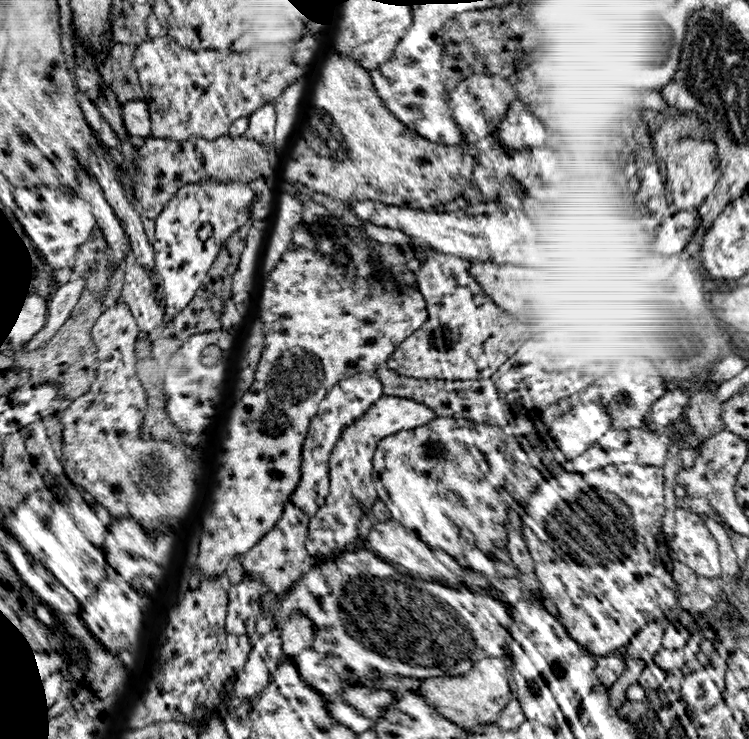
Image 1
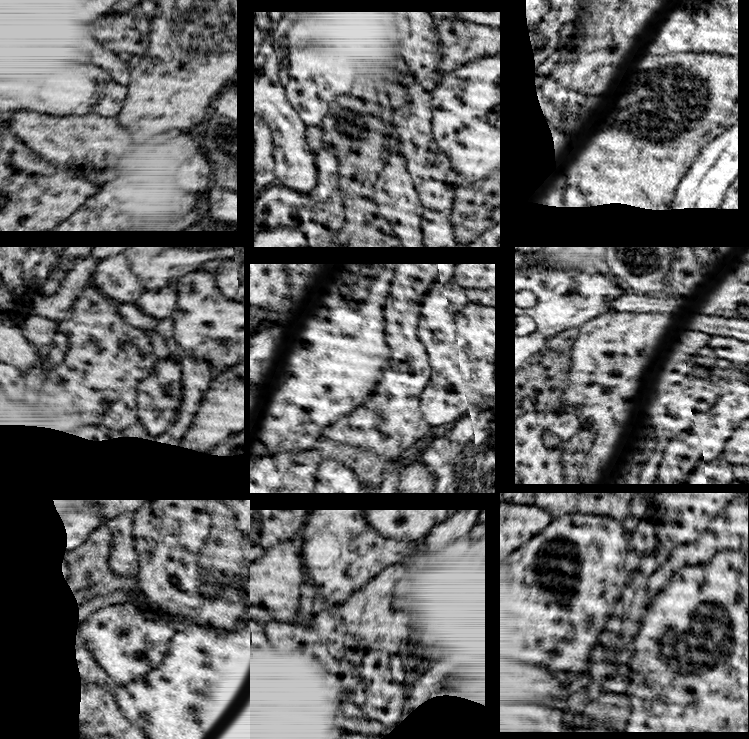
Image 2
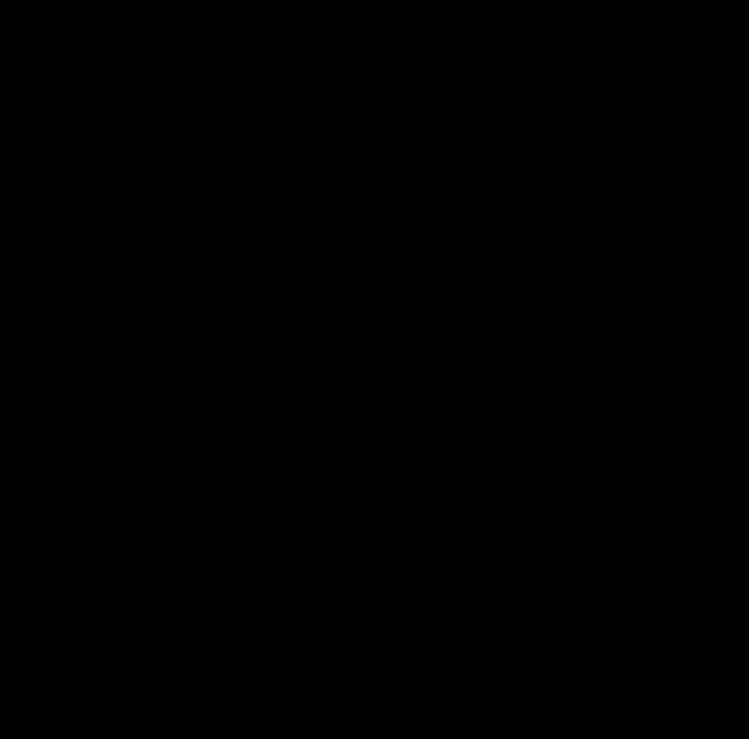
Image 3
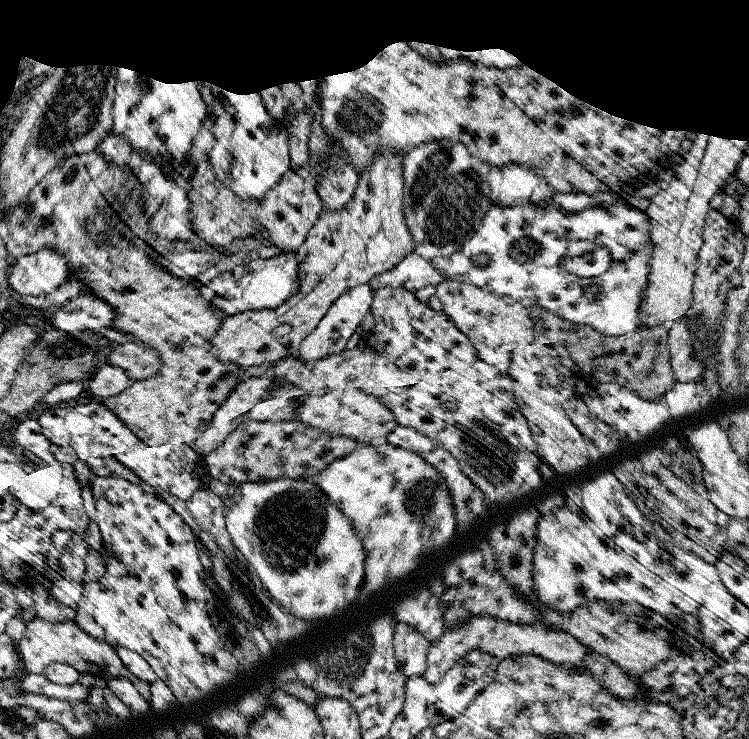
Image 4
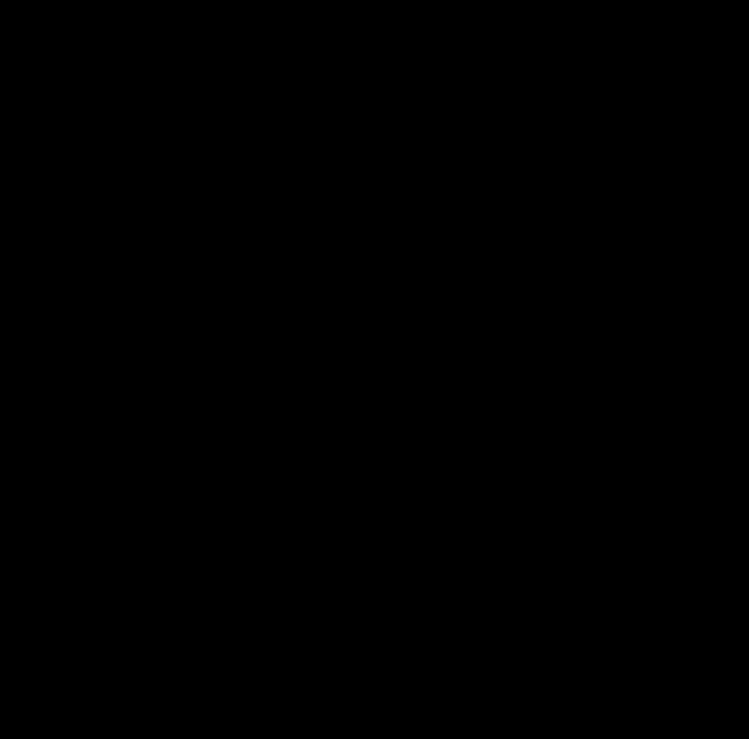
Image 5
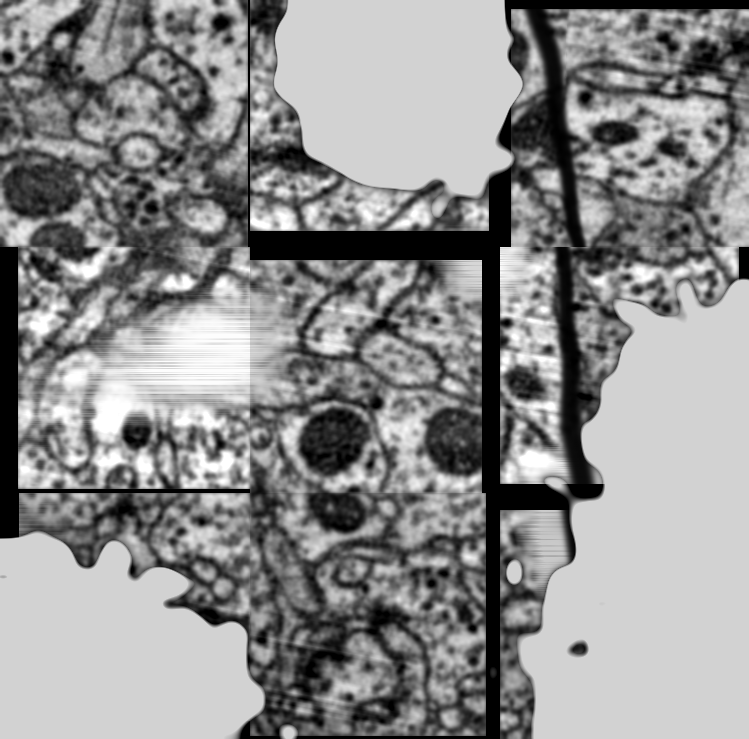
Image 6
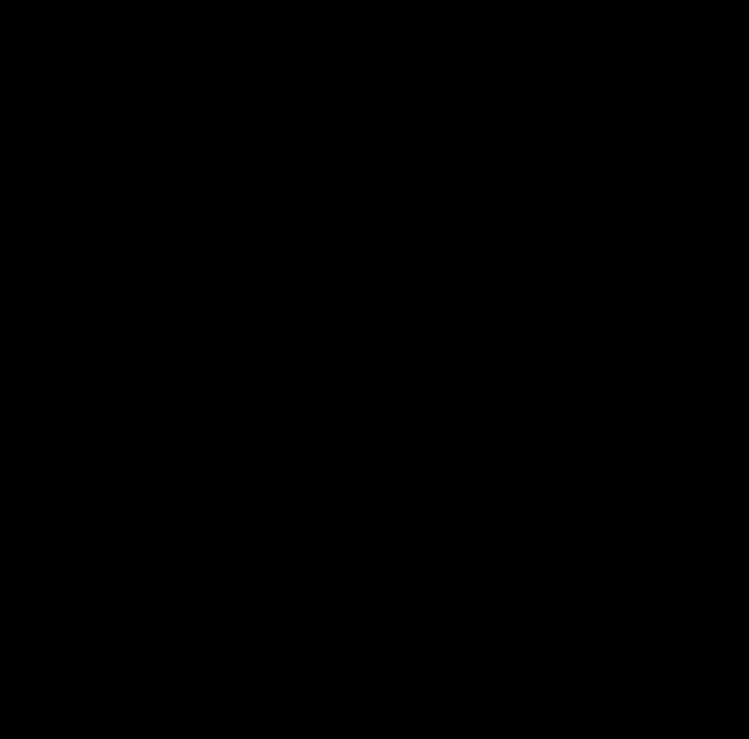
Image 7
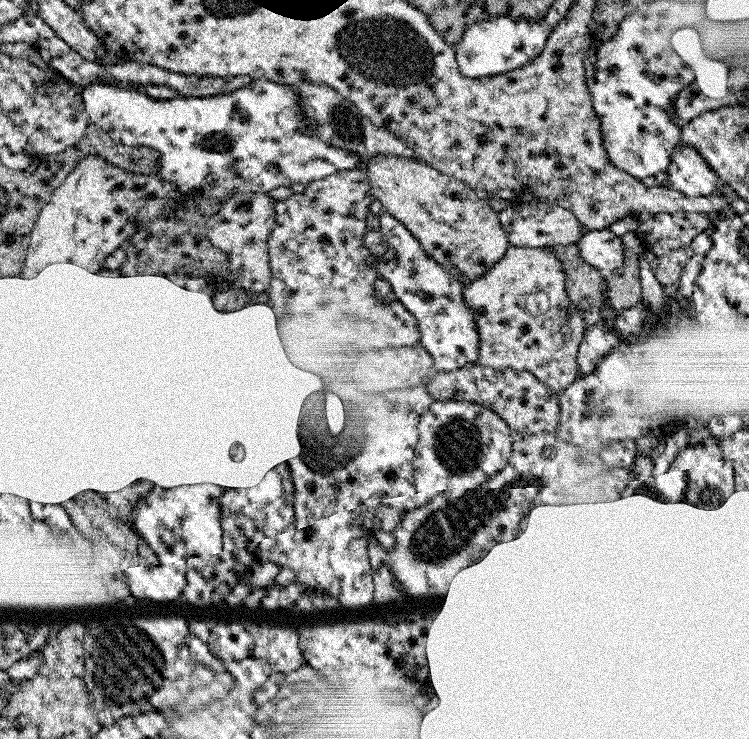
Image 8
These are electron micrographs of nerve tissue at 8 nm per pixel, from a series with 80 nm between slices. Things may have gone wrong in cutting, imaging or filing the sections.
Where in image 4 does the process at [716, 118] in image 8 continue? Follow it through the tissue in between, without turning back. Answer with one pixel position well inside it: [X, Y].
[168, 412]

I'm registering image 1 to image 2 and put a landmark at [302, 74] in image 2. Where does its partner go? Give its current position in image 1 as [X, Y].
[47, 230]

